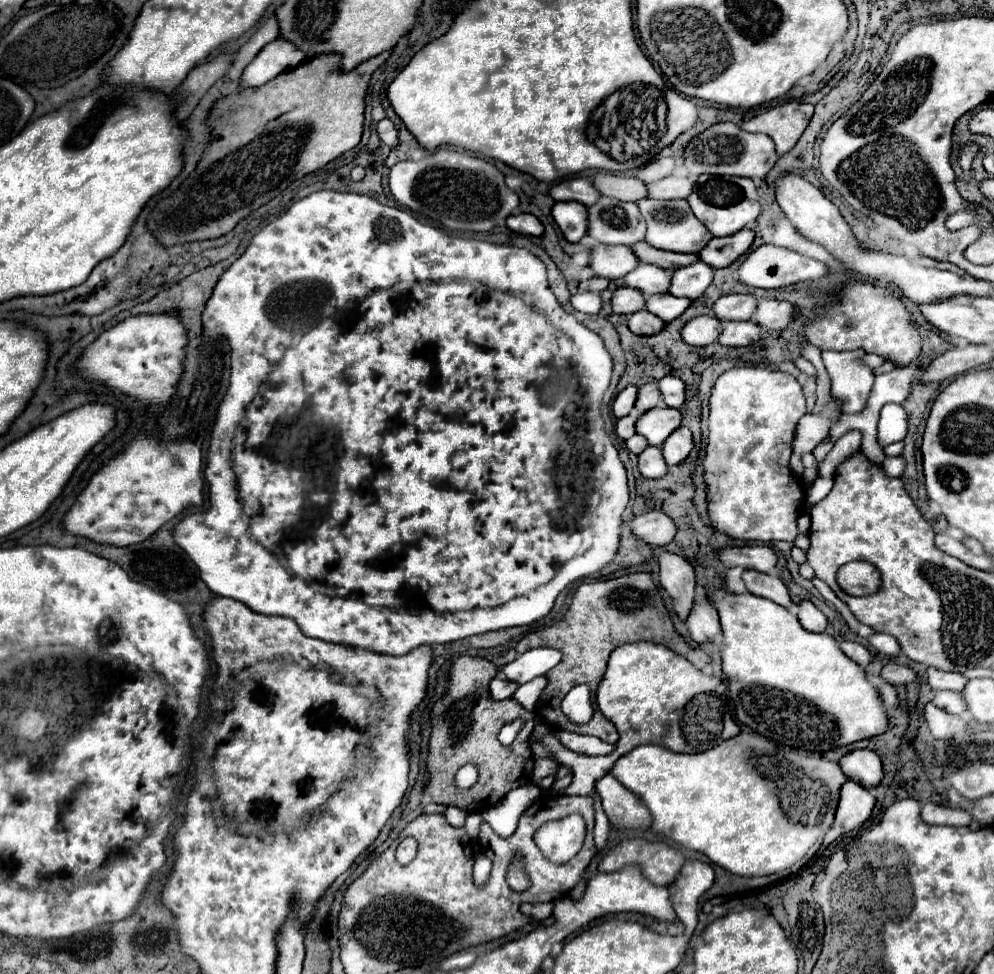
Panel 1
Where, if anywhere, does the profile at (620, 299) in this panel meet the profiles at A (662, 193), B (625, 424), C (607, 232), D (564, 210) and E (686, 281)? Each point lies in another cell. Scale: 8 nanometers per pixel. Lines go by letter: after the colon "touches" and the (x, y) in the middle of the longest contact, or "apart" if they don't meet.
A: apart
B: apart
C: apart
D: apart
E: apart

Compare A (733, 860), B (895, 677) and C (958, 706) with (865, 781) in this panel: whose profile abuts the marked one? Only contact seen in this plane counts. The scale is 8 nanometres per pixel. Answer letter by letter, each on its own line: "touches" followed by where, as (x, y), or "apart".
A: touches (842, 771)
B: apart
C: apart

